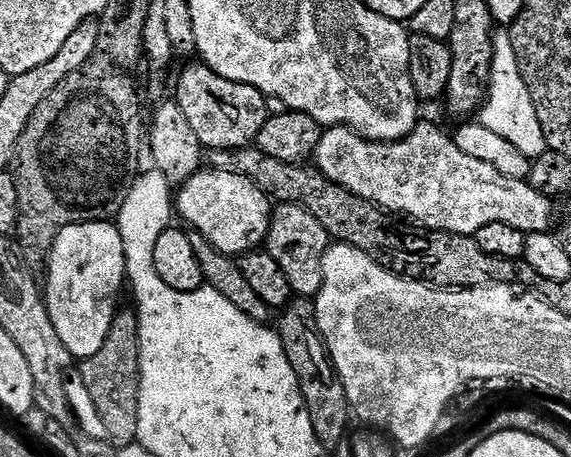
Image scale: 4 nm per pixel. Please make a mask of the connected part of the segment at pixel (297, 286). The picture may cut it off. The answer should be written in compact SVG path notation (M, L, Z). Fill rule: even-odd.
M285 203L273 206L264 248L276 263L280 263L284 275L288 275L291 294L311 299L317 297L322 286L324 255L331 244L332 238L324 223L304 207Z

